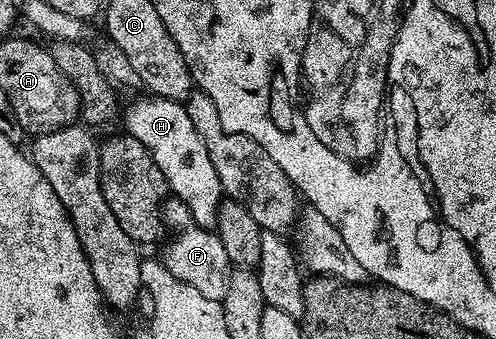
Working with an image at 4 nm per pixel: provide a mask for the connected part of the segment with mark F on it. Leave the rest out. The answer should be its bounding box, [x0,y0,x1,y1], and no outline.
[163,198,235,302]

